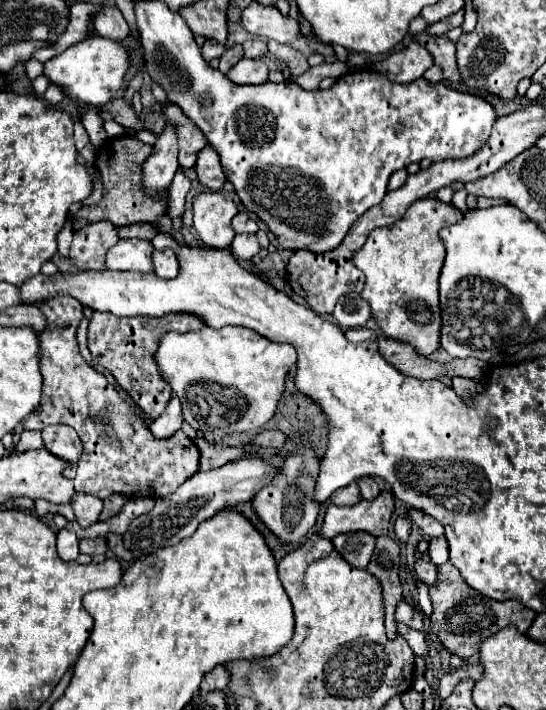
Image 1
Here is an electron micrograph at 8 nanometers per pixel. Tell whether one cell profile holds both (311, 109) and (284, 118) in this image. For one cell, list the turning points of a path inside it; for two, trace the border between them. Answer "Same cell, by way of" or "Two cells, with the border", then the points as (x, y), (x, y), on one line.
Same cell, by way of (297, 114)

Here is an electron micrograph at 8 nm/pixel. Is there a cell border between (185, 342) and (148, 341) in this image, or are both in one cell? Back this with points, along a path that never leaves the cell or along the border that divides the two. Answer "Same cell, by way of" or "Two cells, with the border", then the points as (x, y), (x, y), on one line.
Two cells, with the border (173, 396), (172, 388), (162, 377), (155, 360), (160, 339), (169, 332), (187, 333), (199, 331), (205, 326)

